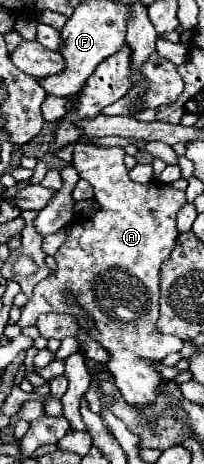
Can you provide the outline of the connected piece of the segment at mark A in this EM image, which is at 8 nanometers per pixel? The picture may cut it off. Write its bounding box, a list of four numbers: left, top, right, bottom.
[18,137,186,409]

